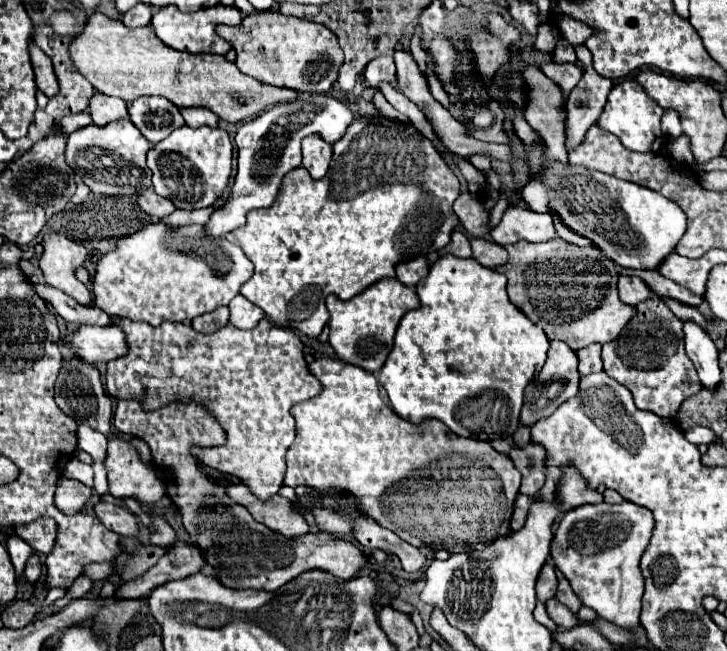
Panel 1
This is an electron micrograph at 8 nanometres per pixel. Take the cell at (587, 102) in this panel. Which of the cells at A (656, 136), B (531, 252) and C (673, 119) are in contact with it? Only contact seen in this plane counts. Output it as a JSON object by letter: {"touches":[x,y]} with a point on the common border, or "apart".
{"A":{"touches":[605,102]},"B":"apart","C":"apart"}

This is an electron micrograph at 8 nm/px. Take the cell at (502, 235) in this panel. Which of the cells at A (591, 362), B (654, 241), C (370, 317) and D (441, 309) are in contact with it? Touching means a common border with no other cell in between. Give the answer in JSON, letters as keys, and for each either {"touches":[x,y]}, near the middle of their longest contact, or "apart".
{"A":"apart","B":{"touches":[533,211]},"C":"apart","D":"apart"}

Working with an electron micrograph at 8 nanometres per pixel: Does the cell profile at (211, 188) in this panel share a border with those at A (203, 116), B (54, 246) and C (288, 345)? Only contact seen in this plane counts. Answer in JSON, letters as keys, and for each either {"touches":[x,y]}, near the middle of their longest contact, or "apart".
{"A":{"touches":[200,126]},"B":"apart","C":"apart"}

